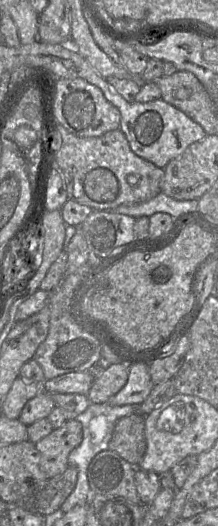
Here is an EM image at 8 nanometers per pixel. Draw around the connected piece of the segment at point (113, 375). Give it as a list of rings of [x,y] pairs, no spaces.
[[[120,362],[99,374],[87,393],[90,403],[106,403],[110,397],[117,394],[127,382],[128,370],[129,365]]]

